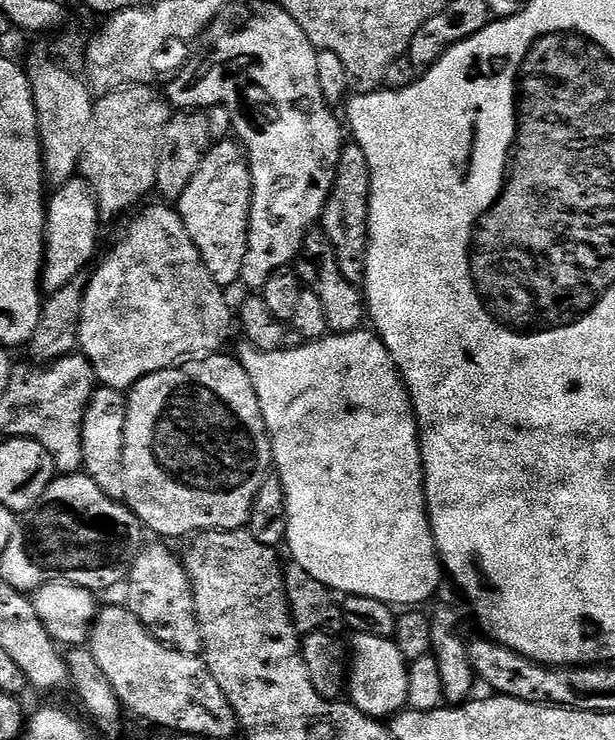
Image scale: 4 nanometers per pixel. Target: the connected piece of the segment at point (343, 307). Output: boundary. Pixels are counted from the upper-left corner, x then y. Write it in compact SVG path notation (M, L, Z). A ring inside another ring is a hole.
M314 226L305 234L300 254L294 261L294 269L303 287L309 292L318 294L318 299L321 300L326 313L329 333L361 331L363 324L360 323L365 323L366 320L364 293L342 274L342 266L338 266L334 246L330 246L330 238L324 233L323 227Z

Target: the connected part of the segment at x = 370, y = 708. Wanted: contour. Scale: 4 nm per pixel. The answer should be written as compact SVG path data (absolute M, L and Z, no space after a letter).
M370 634L353 635L350 648L350 671L346 676L346 692L350 702L368 716L391 718L408 702L408 664L402 658L396 641Z

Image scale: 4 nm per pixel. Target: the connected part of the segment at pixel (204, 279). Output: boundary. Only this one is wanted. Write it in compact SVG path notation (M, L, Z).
M160 206L164 208L148 208L132 225L128 228L128 233L116 244L116 249L95 265L96 273L91 273L88 281L88 289L84 291L84 301L82 302L82 314L80 315L80 343L79 351L94 366L96 379L103 387L119 388L121 390L131 390L142 378L146 378L155 372L161 372L167 368L175 368L181 362L189 358L203 358L209 354L216 354L228 340L232 328L234 332L234 308L228 305L225 289L217 286L214 278L210 278L210 270L202 262L186 226L182 222L179 211L172 206Z

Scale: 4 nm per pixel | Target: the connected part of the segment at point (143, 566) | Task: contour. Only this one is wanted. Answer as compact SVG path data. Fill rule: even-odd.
M156 542L141 547L136 553L126 577L128 601L126 607L151 632L152 637L168 648L178 650L187 656L200 656L204 650L204 639L196 625L196 603L192 597L192 583L184 561L167 548L167 543Z

